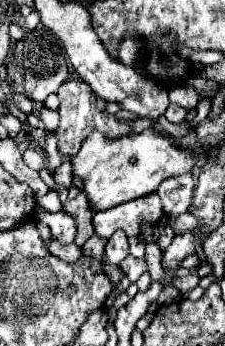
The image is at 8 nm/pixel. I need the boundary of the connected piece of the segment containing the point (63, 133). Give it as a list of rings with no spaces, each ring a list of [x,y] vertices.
[[[70,79],[66,81],[60,91],[58,91],[58,97],[60,97],[60,127],[56,129],[56,137],[58,137],[58,151],[64,155],[64,157],[74,157],[80,149],[80,143],[84,137],[88,137],[92,131],[100,131],[100,133],[106,133],[108,137],[118,137],[118,135],[126,135],[130,133],[130,123],[128,121],[120,121],[118,117],[114,115],[108,115],[106,113],[106,101],[100,99],[90,87],[88,83],[84,83],[82,79]]]

